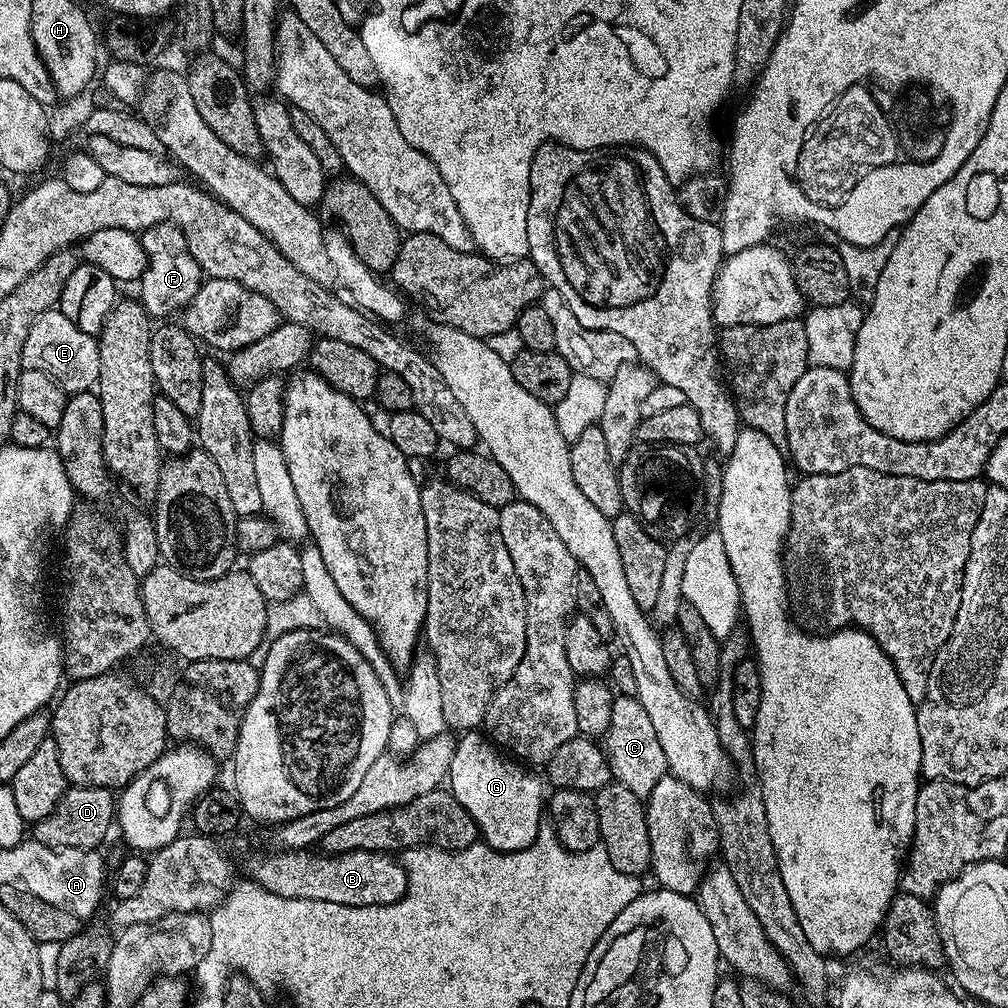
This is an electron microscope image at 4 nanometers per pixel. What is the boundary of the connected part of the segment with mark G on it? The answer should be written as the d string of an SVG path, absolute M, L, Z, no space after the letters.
M468 730L461 736L456 740L456 753L446 777L447 783L452 783L452 797L474 818L483 843L500 852L530 847L542 827L540 815L546 812L542 780L540 785L538 777L531 776L523 763L505 755L483 731Z

